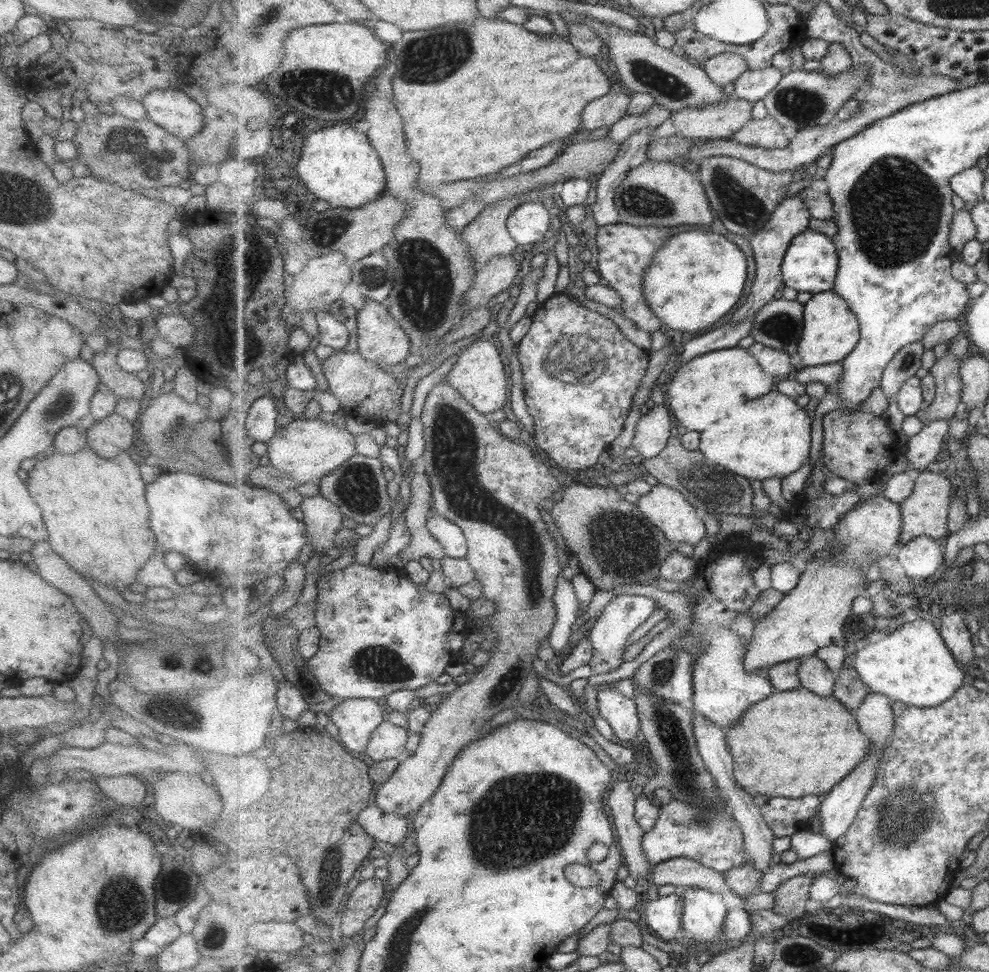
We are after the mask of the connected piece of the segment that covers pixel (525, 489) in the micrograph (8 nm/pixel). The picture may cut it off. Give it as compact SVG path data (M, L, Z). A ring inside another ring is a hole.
M446 380L435 386L431 391L431 394L428 394L421 420L424 424L424 434L426 439L426 451L422 457L422 470L424 470L430 478L429 482L431 483L432 495L434 498L432 506L439 515L447 517L451 522L458 524L463 529L470 548L466 557L471 563L473 570L476 572L476 578L483 583L484 596L489 597L489 600L496 602L497 612L489 618L491 629L495 633L495 645L493 646L493 649L490 650L491 658L489 658L487 664L479 668L469 682L459 686L448 698L446 698L446 700L441 700L440 703L434 705L431 718L426 722L425 728L421 734L421 742L416 748L416 751L411 755L411 758L404 760L401 766L397 768L397 772L395 772L394 776L391 776L386 783L380 784L380 788L376 791L376 805L383 810L383 812L400 814L401 816L409 816L411 812L417 812L429 800L429 798L433 798L433 796L437 794L437 791L442 787L443 778L445 778L449 766L455 763L458 754L466 746L473 744L475 741L489 734L491 728L488 724L493 720L493 716L497 716L497 714L503 712L503 710L514 709L517 707L517 703L519 703L519 692L521 692L525 680L531 676L531 672L534 672L533 661L538 659L537 650L539 648L539 643L542 638L549 640L551 632L553 632L553 628L555 628L555 622L557 622L557 606L555 606L554 596L556 593L556 586L558 585L558 576L563 572L563 569L561 569L563 556L557 547L555 538L549 534L549 528L547 528L547 524L545 524L545 520L543 520L543 514L541 514L541 510L539 510L537 504L541 504L543 500L551 498L551 496L553 496L555 492L559 492L559 490L562 492L565 491L567 486L561 484L561 482L553 476L555 472L551 472L543 462L539 462L539 460L535 458L533 445L528 447L525 444L519 444L519 441L513 441L510 438L507 438L498 429L495 423L490 419L487 419L487 415L479 412L470 402L467 402L467 400L463 398L463 395L456 388L453 388L448 384Z

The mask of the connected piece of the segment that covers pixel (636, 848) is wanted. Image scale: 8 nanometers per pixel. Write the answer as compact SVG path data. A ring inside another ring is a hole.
M629 781L615 782L608 796L608 805L615 819L623 856L627 857L629 874L646 886L650 881L645 874L649 872L651 864L642 847L646 832L636 819L637 795L638 788L631 788Z

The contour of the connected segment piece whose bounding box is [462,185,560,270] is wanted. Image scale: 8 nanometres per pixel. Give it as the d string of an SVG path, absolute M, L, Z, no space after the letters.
M560 185L539 189L537 191L527 192L525 194L516 194L511 198L505 198L499 200L499 202L491 204L484 208L484 210L467 226L467 229L462 232L462 239L470 246L470 253L472 254L472 260L474 260L474 266L481 269L483 266L487 266L490 260L493 260L496 256L512 256L517 248L518 242L513 238L513 235L508 230L508 220L509 216L521 204L525 202L539 202L537 198L541 196L544 192L558 192L560 190Z

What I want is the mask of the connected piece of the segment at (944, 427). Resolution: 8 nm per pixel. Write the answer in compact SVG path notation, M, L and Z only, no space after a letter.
M935 421L925 425L922 430L908 440L906 460L913 473L934 468L951 430L951 421Z

